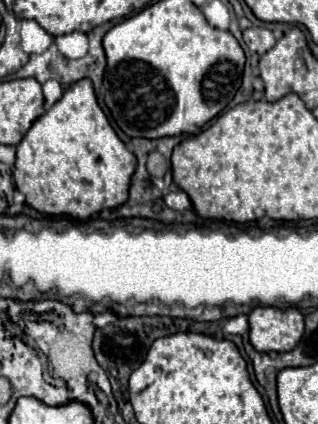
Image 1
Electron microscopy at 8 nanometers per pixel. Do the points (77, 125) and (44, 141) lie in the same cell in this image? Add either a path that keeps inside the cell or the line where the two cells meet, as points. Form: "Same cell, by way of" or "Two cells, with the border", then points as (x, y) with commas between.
Same cell, by way of (60, 129)

